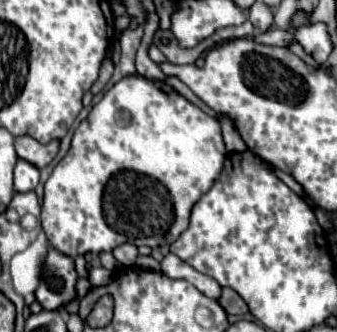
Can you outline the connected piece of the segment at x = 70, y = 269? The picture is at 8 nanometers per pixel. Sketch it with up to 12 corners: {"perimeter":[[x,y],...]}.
{"perimeter":[[49,248],[35,292],[45,310],[77,296],[73,258]]}

